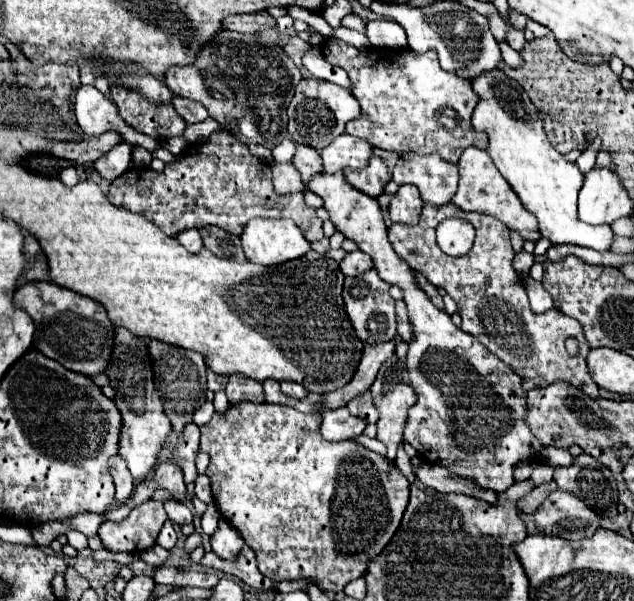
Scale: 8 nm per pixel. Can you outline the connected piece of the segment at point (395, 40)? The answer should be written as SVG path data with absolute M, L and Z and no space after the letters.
M376 19L366 23L366 37L372 47L390 47L390 49L404 49L408 45L404 29L396 21Z

